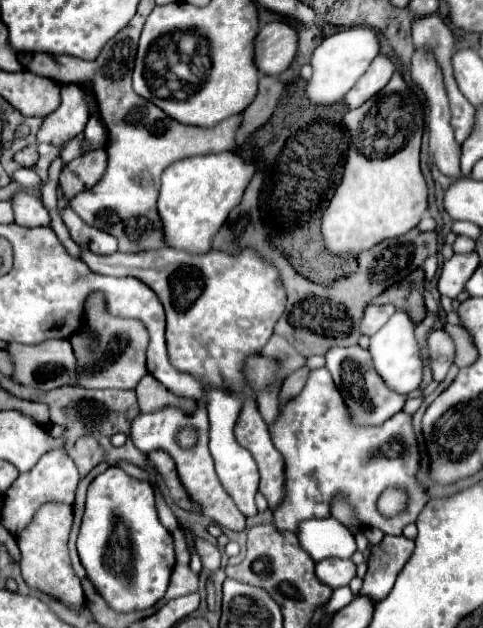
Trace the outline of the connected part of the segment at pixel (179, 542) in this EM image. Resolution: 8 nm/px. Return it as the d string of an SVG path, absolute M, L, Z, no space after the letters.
M182 528L174 530L172 538L174 538L174 550L176 550L176 564L182 564L182 566L188 564L190 562L190 548L188 548L184 530Z

